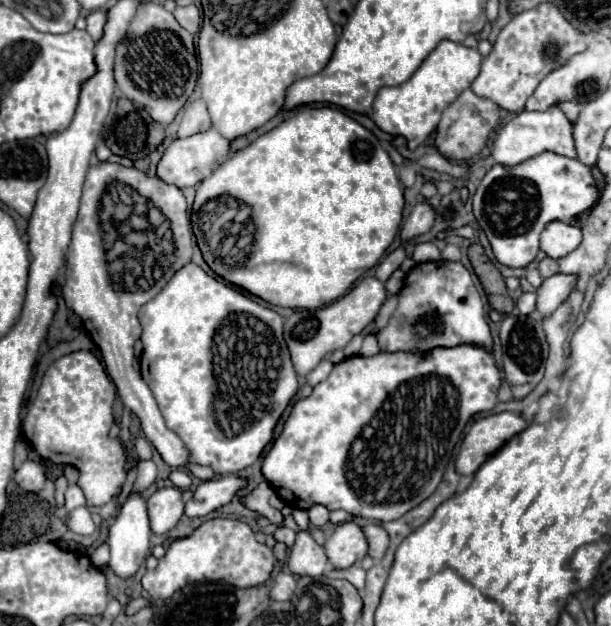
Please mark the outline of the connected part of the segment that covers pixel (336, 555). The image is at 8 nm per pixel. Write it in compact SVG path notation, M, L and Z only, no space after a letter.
M346 521L330 535L324 551L336 569L346 569L368 553L368 541L358 523Z

